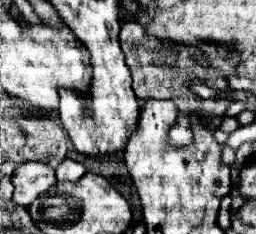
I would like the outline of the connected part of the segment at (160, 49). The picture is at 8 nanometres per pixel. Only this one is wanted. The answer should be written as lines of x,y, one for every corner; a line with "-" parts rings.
125,23
121,27
119,37
121,37
121,47
125,51
125,61
131,69
133,91
135,91
137,97
171,99
171,101
177,103
177,107
181,107
181,111
197,111
201,115
201,119
207,119
205,123
209,123
211,127
219,127
221,115
225,113
229,103
225,103
225,101
203,101
197,95
191,95
191,91
187,89
187,83
193,77
205,75
205,79
209,79
209,83
217,83
217,87
229,87
227,77
237,75
237,71
235,71
237,63
239,63
237,57
217,59
213,65
201,65
197,59
193,59
197,55
197,51
193,47
149,37
149,35
143,33
141,25
137,25
137,23

